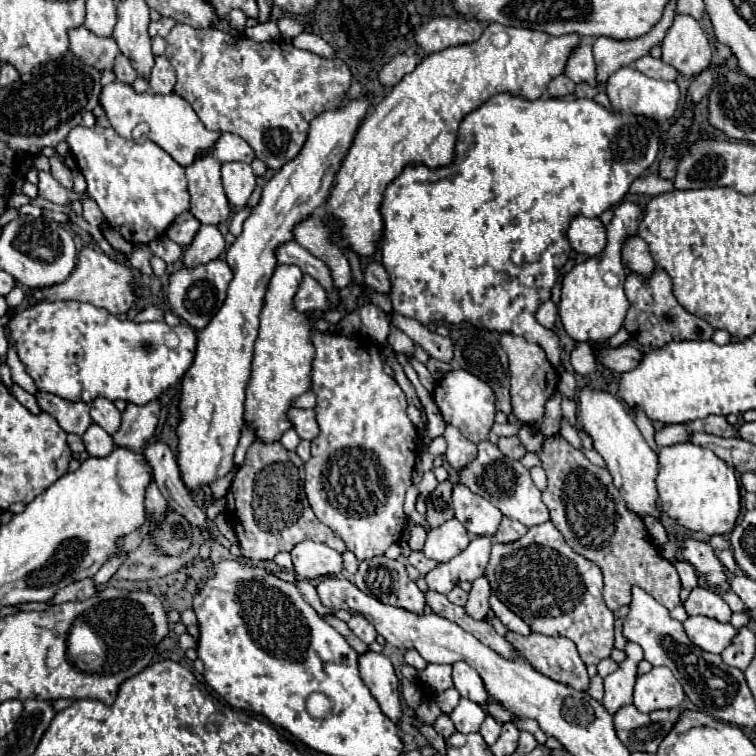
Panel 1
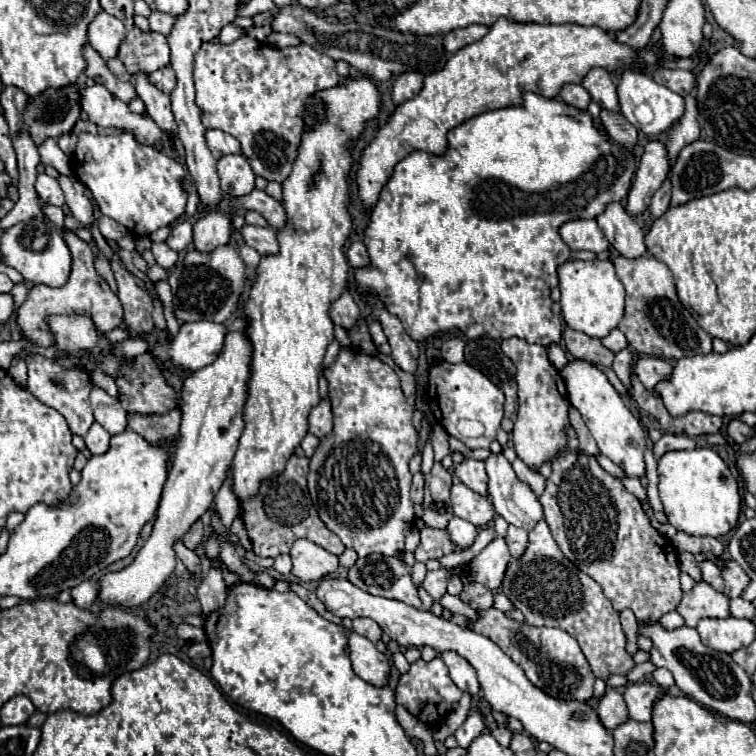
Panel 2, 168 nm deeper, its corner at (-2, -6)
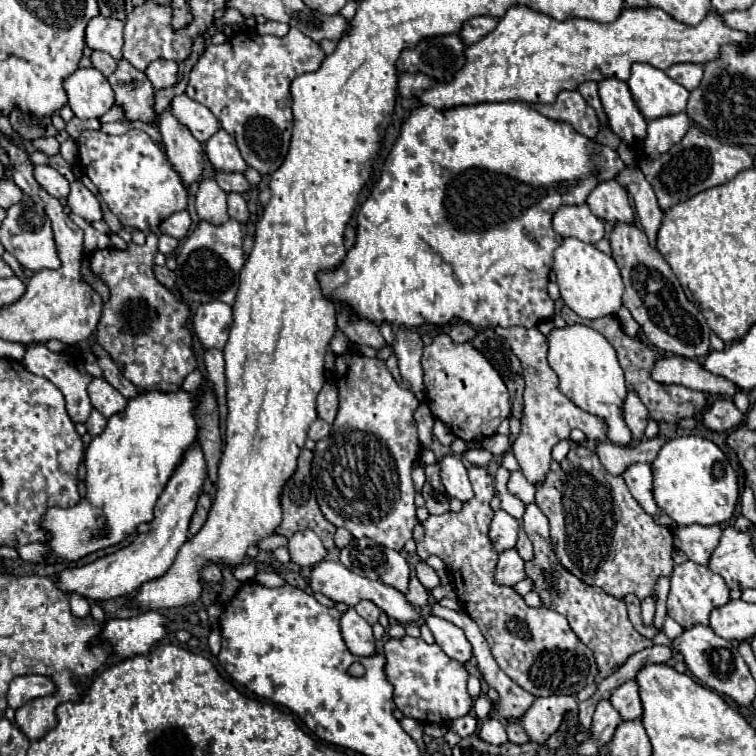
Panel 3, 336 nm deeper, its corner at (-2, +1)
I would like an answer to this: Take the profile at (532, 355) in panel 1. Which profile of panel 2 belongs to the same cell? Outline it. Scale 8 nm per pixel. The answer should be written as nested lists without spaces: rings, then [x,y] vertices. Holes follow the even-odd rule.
[[[518,338],[502,340],[502,352],[516,366],[516,382],[518,382],[518,418],[514,422],[514,448],[518,458],[522,458],[530,468],[540,468],[542,462],[552,460],[564,446],[566,434],[564,426],[568,426],[568,406],[570,402],[564,380],[560,372],[548,360],[548,354],[538,344],[526,344]]]

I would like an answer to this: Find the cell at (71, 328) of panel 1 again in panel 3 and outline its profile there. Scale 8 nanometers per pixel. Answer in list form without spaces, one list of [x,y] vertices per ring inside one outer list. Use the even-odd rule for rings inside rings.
[[[210,301],[202,303],[194,317],[194,335],[206,349],[222,349],[228,341],[228,333],[232,327],[232,307],[224,301]]]

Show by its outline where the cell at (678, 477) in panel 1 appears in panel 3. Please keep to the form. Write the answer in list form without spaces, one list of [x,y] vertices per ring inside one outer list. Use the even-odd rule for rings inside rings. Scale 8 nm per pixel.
[[[688,435],[688,437],[676,437],[662,445],[658,451],[658,457],[652,461],[652,475],[654,475],[654,501],[656,505],[670,515],[678,525],[718,525],[732,517],[732,511],[738,503],[738,477],[732,469],[726,455],[708,439]]]

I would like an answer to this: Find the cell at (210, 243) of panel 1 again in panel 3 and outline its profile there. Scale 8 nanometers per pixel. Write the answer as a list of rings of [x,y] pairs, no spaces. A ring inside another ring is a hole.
[[[204,179],[200,183],[196,193],[196,211],[200,219],[214,221],[214,225],[226,221],[226,193],[218,187],[214,179]]]

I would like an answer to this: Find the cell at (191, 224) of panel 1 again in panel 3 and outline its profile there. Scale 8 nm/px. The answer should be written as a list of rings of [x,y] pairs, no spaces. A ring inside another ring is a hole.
[[[178,211],[178,213],[166,217],[160,223],[160,231],[158,233],[166,233],[166,235],[172,235],[176,239],[184,239],[188,235],[188,229],[190,229],[190,215],[188,215],[188,211]]]

